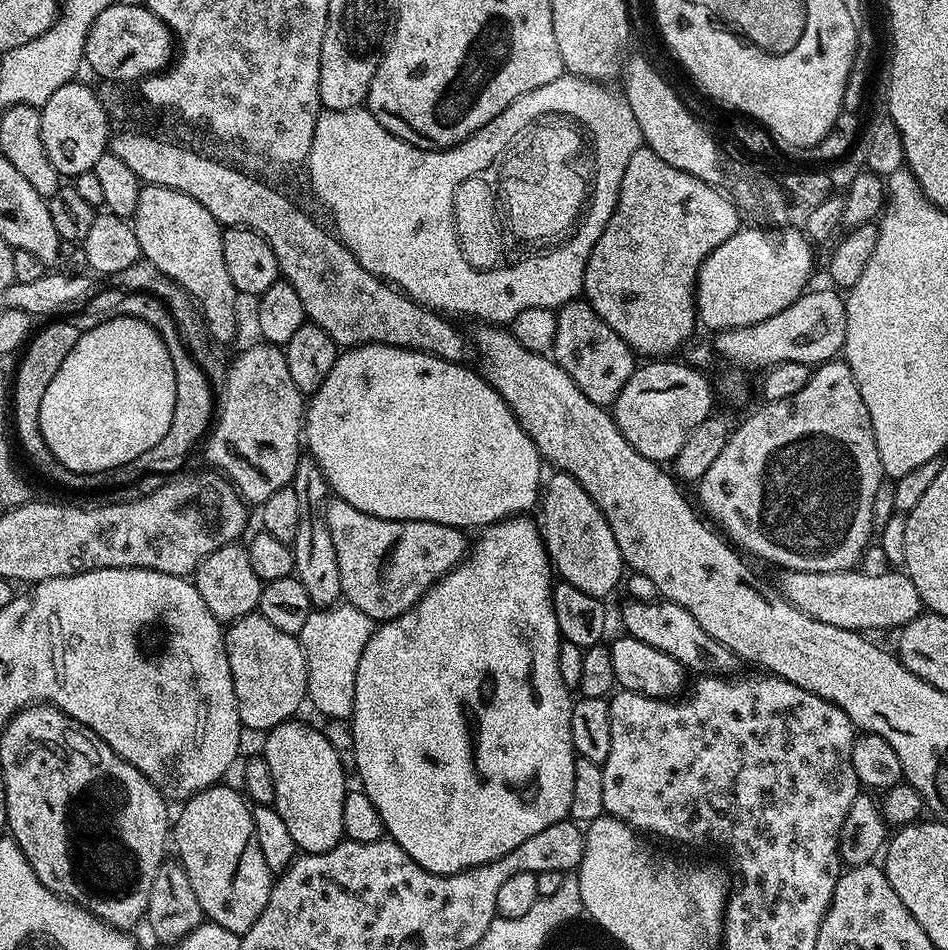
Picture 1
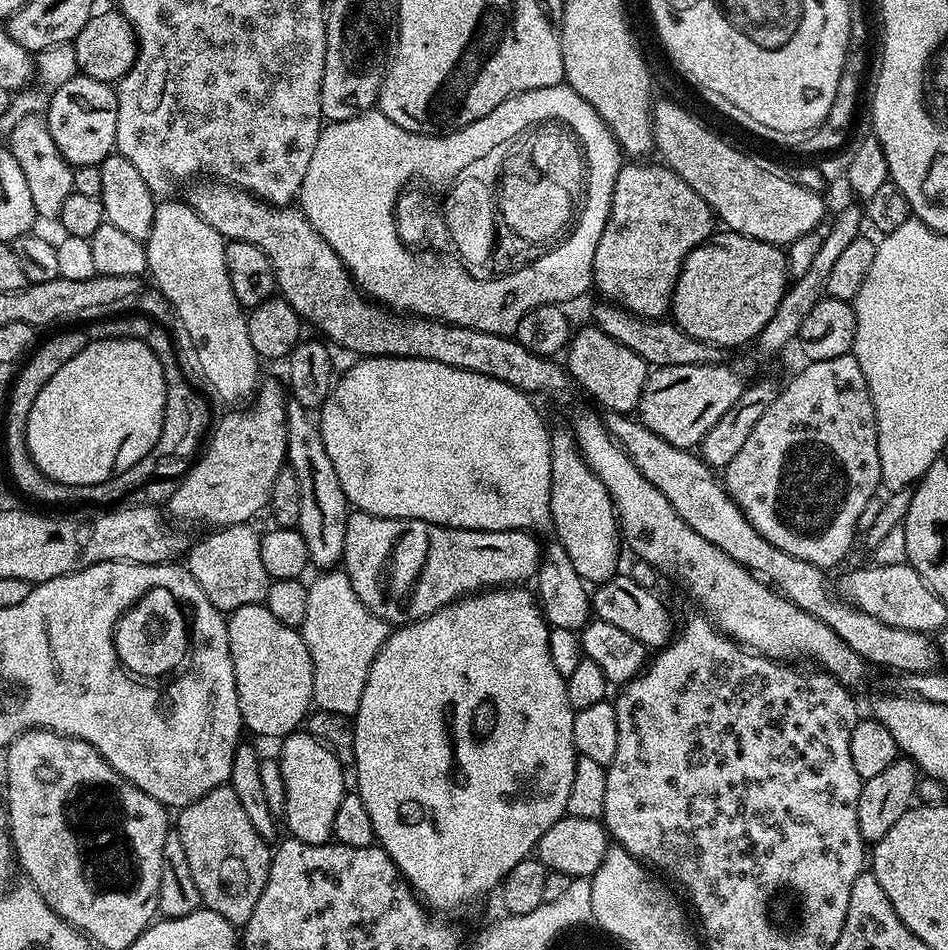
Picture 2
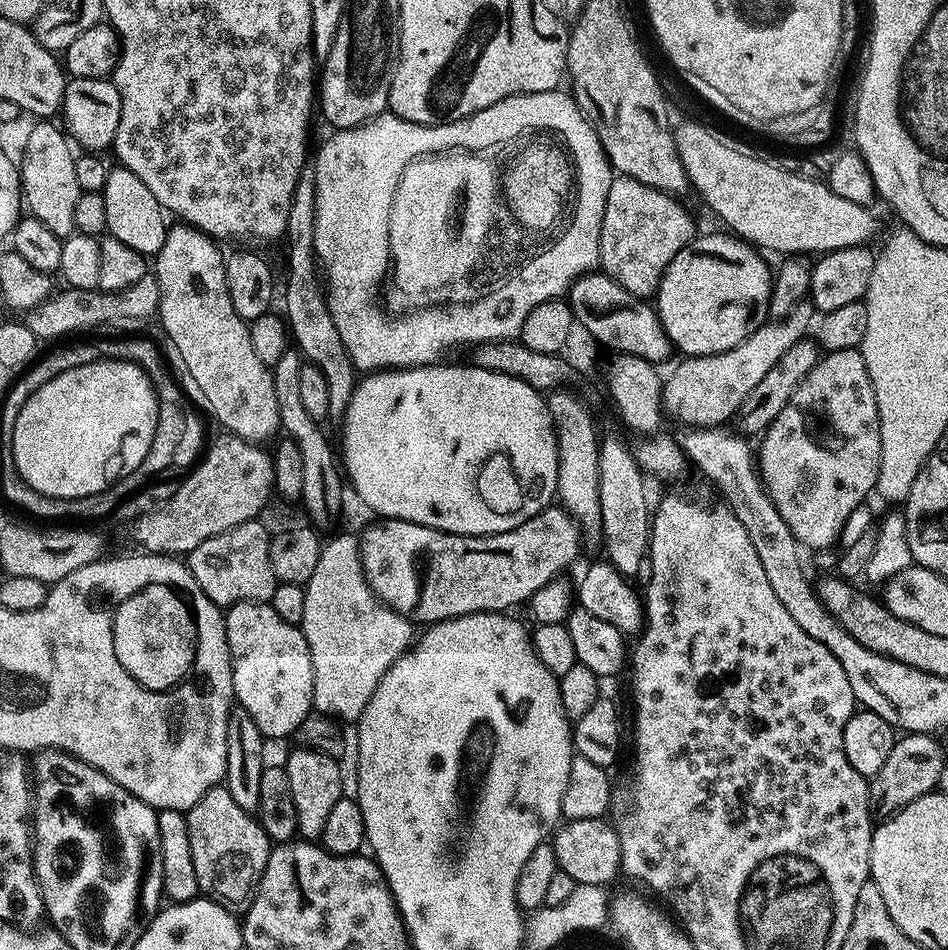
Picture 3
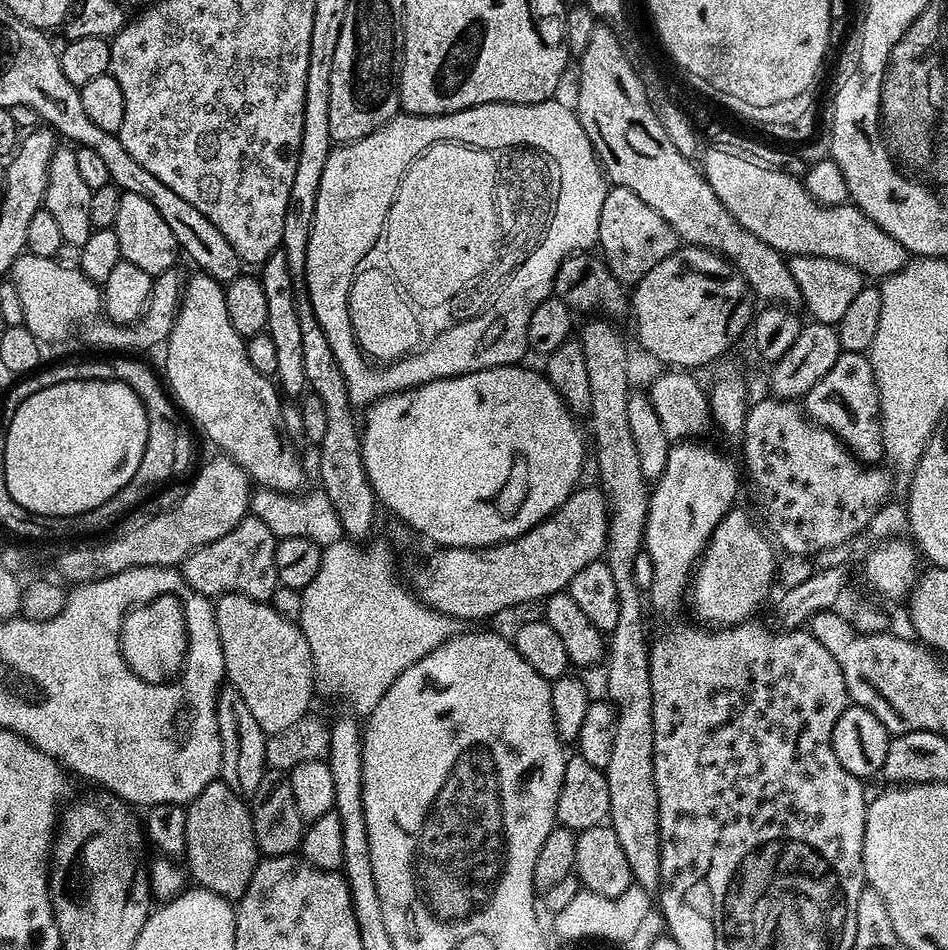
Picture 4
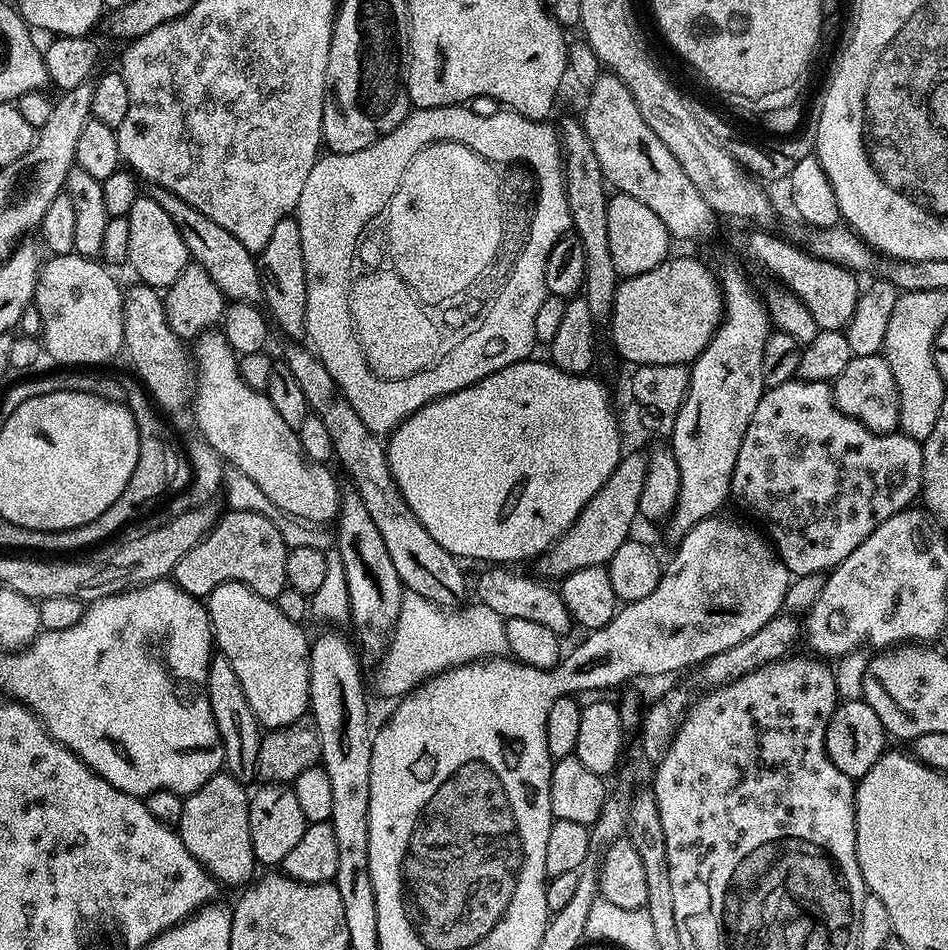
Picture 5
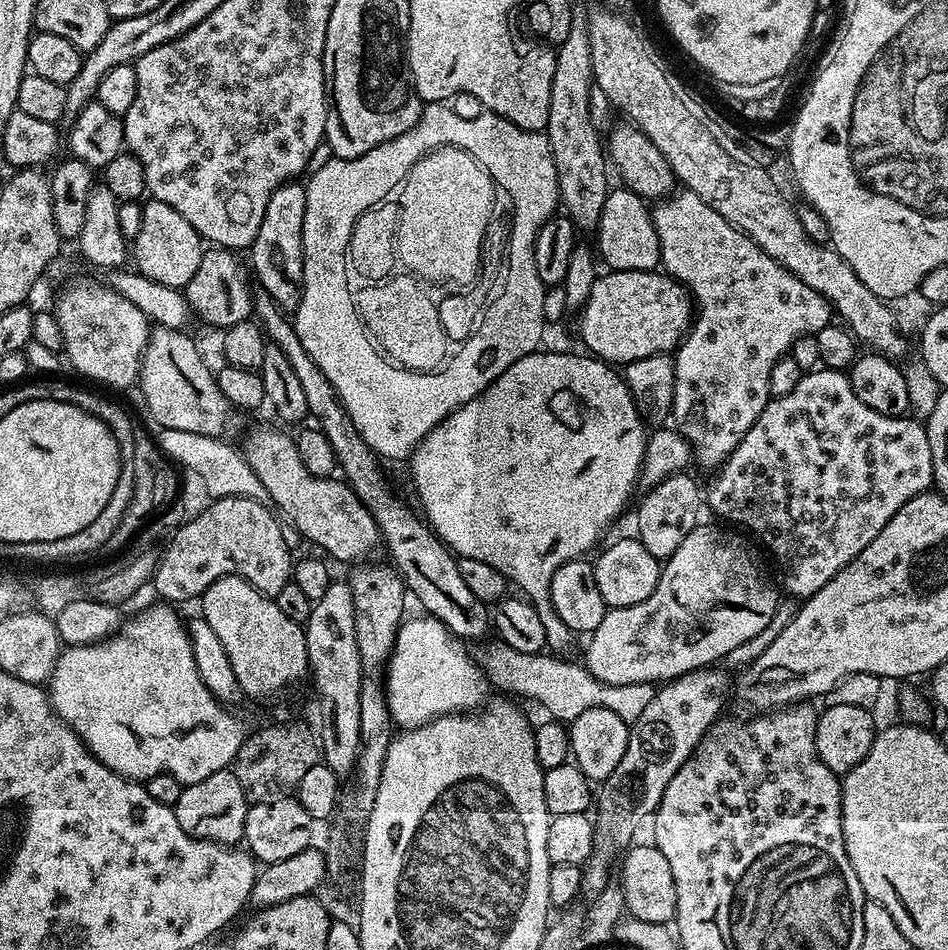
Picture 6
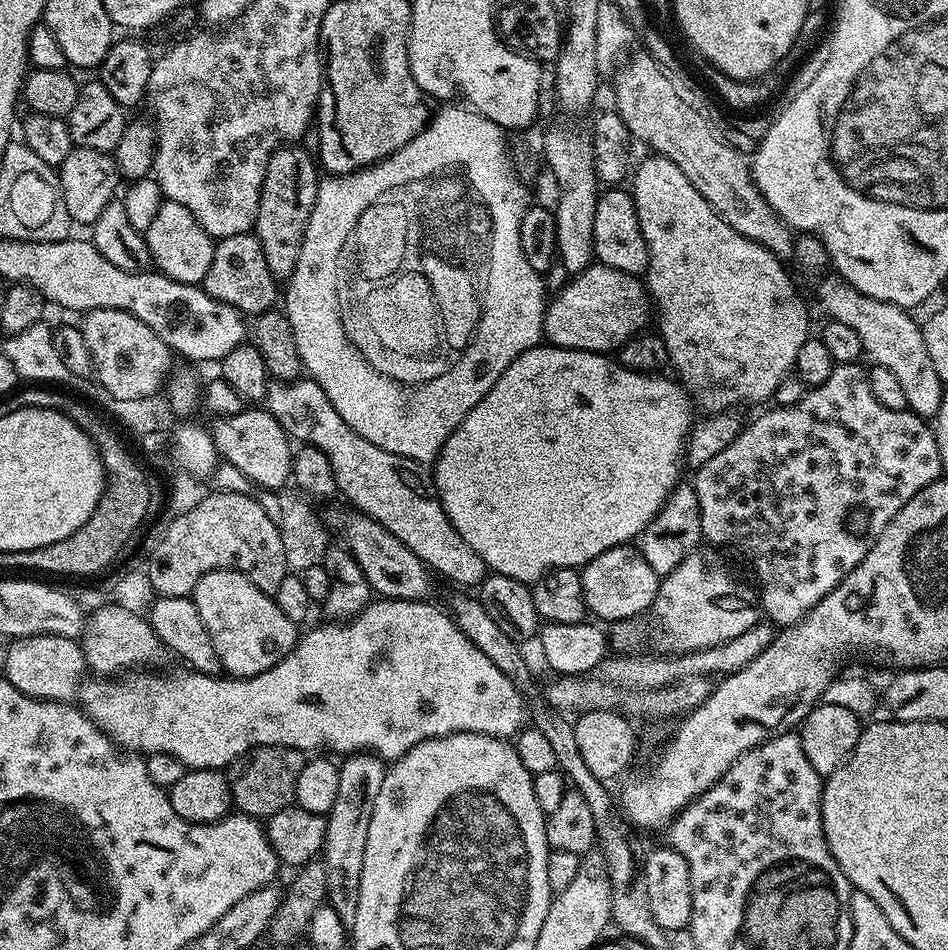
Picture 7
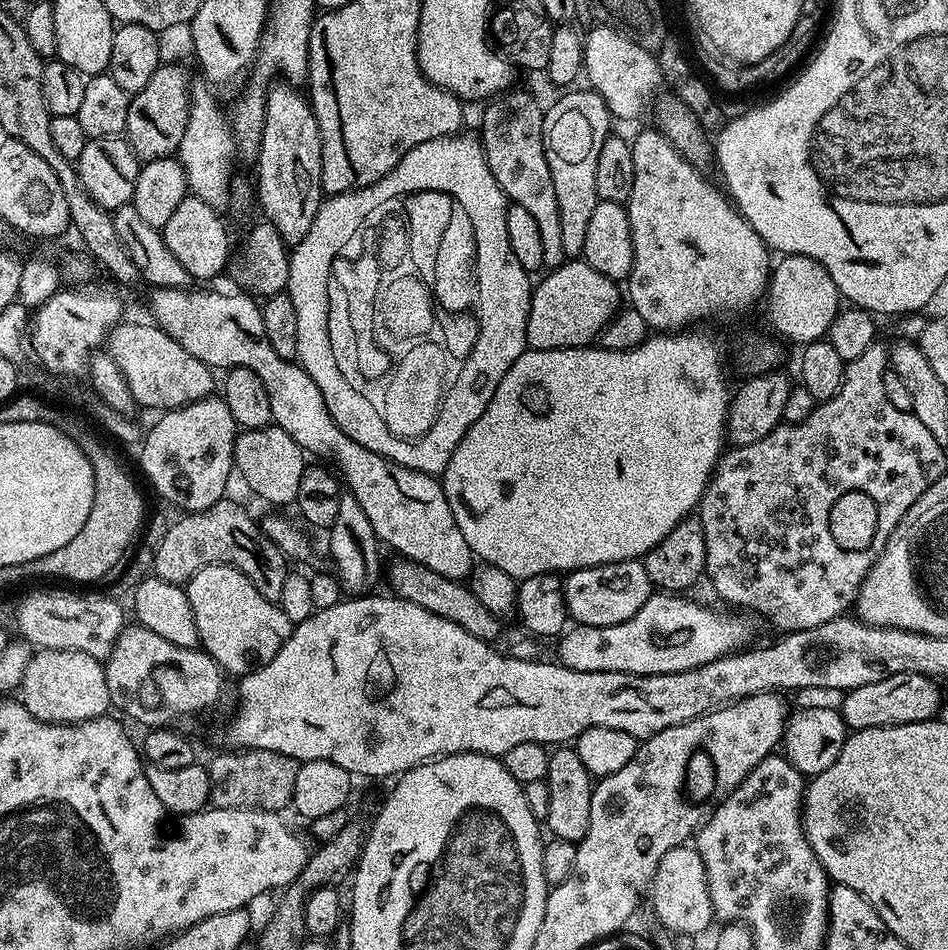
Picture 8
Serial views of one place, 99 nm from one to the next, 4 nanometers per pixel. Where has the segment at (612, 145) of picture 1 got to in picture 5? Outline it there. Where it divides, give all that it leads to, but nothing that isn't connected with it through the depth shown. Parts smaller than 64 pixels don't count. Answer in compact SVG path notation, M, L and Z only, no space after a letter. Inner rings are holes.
M453 106L450 108L417 108L409 111L408 117L401 122L397 128L390 130L390 134L386 134L382 138L378 138L378 142L374 142L370 146L366 146L362 150L354 150L354 154L342 154L341 152L328 152L321 155L317 159L310 174L306 174L306 183L302 185L302 194L298 198L294 209L294 219L298 222L298 230L302 234L302 238L350 238L350 232L370 232L370 234L386 234L388 244L386 244L386 254L304 254L304 256L386 256L384 264L306 264L306 333L307 343L310 345L311 351L315 352L316 357L322 362L322 366L326 366L326 370L330 370L330 378L334 378L334 382L342 390L342 394L350 402L350 406L354 406L354 410L358 414L358 418L362 418L362 422L366 422L366 426L370 431L376 433L377 436L387 437L397 426L410 415L410 410L421 408L424 404L429 404L431 400L436 400L439 396L449 396L458 390L462 390L466 386L476 384L482 378L486 378L490 374L494 374L498 370L502 370L511 364L517 364L519 360L527 360L533 355L532 347L538 344L536 335L534 334L534 318L538 314L538 309L542 307L544 297L548 292L546 286L546 258L550 254L550 250L555 246L562 236L569 235L572 228L572 219L570 218L570 210L568 203L564 197L564 162L560 155L560 138L555 127L551 128L551 123L543 120L531 120L528 116L523 116L511 110L496 110L500 112L492 112L489 116L479 116L476 112L471 112L468 106ZM332 266L380 266L378 270L332 270ZM396 376L404 376L404 384L422 384L422 388L418 392L412 392L412 400L396 400L396 392L390 392L390 408L388 408L388 384L396 384Z

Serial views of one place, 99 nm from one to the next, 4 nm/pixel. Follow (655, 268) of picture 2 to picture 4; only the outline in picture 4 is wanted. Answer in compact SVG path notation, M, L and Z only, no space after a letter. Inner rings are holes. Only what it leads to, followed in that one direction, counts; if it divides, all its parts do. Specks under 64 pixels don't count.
M609 187L606 202L602 202L602 214L598 218L598 248L601 248L602 259L616 280L625 286L636 285L677 247L676 231L665 222L662 214L658 214L658 210L650 210L650 206L646 206L634 190Z

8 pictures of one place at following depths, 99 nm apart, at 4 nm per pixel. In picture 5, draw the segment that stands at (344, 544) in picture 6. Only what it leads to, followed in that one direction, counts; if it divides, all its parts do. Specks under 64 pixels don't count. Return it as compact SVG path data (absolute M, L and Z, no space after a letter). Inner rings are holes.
M223 334L201 335L194 347L194 395L190 409L196 419L196 428L200 431L197 433L214 448L221 460L250 478L284 515L313 526L327 525L327 520L328 523L335 521L336 513L340 511L342 488L336 485L336 476L331 472L331 467L312 463L302 450L296 430L286 426L285 419L274 410L274 404L266 392L254 390L242 382L237 353L233 352Z

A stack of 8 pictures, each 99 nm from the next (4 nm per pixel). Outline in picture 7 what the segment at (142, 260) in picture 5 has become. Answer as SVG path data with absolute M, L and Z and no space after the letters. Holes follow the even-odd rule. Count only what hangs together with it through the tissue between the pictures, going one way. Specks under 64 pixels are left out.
M165 200L162 206L158 206L158 214L154 214L150 226L143 234L155 271L174 278L174 282L203 285L216 246L214 238L206 234L206 230L202 230L198 218L194 218L194 214L186 210L186 206L173 200Z

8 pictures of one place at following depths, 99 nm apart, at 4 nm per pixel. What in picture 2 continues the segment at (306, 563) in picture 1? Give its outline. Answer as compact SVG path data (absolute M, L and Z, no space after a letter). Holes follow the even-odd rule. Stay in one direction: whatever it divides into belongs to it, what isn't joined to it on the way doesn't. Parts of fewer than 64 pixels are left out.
M288 400L286 410L286 450L288 451L287 467L292 468L298 478L301 490L301 513L298 514L298 531L306 538L308 562L316 570L332 570L343 561L346 546L346 522L350 505L342 486L338 482L338 473L334 470L334 462L330 462L330 454L326 454L326 442L322 442L319 423L309 409L302 407L296 400Z

